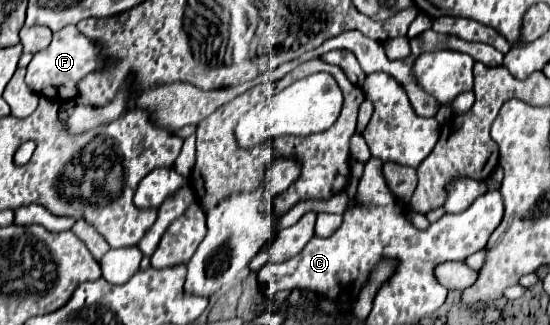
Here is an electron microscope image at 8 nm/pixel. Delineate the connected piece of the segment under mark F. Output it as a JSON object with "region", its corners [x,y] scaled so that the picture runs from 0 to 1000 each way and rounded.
{"region":[[[135,77],[116,83],[113,95],[98,102],[95,132],[80,151],[69,157],[55,200],[51,200],[51,225],[47,225],[47,262],[84,298],[84,305],[105,305],[105,311],[127,311],[138,305],[142,292],[142,255],[171,225],[171,218],[189,218],[189,169],[182,169],[182,151],[175,151],[175,132],[164,126],[160,114],[153,114]]]}

